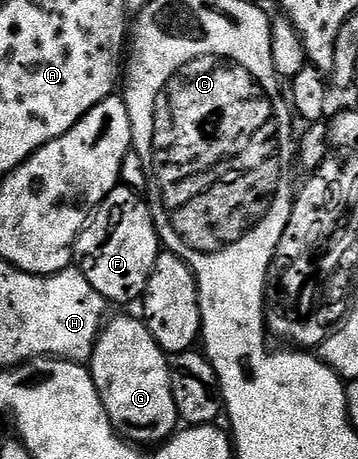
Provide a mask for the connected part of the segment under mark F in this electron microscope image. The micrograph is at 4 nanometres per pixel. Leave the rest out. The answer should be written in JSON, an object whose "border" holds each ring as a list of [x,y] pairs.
{"border":[[[117,186],[80,232],[74,249],[74,264],[104,300],[113,305],[128,304],[143,297],[161,251],[156,220],[147,199],[132,188]]]}

